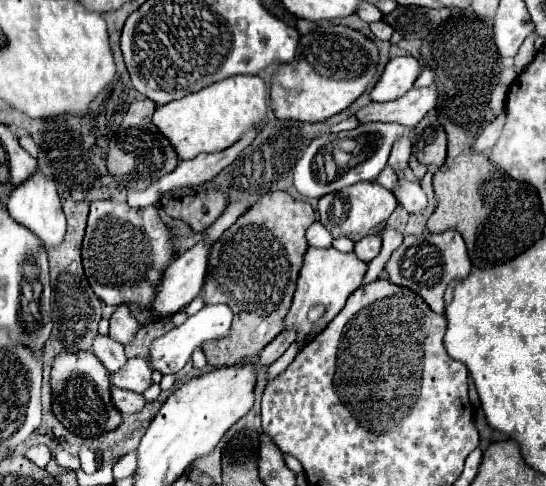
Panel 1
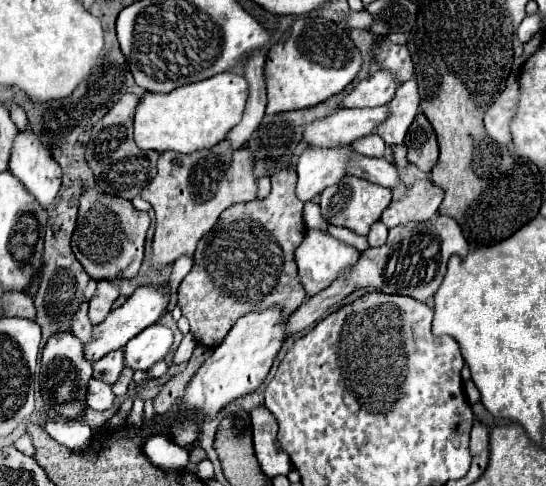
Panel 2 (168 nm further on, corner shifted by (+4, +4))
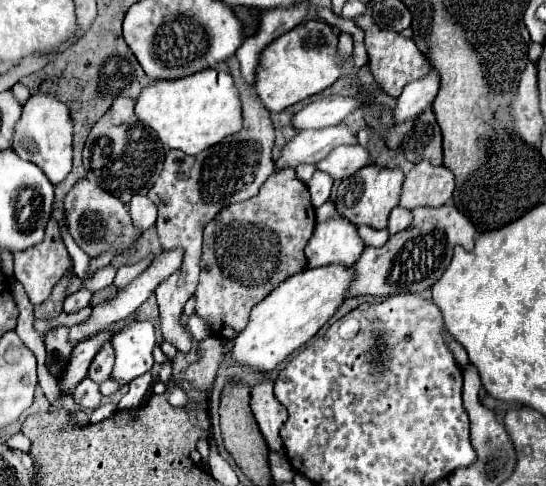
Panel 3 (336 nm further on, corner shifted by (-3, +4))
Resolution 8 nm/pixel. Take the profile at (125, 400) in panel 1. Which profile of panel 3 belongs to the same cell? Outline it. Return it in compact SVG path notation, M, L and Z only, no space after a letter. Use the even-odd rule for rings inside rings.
M85 378L77 384L77 388L71 392L75 404L79 406L79 410L95 410L101 404L101 394L99 394L99 386Z

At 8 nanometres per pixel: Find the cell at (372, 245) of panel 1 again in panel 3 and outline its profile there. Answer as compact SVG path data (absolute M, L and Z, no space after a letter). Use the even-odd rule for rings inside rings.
M395 206L393 212L391 212L391 218L389 218L389 234L395 234L399 230L405 230L409 228L409 224L413 222L413 216L411 216L411 210L407 208L401 208L401 206Z

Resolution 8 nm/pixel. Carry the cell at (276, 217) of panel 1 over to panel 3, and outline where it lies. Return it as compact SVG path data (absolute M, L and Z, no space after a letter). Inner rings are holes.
M281 170L269 176L261 186L261 192L251 200L231 204L223 208L205 228L203 228L203 254L201 254L201 276L195 290L197 316L203 316L217 338L235 338L249 322L249 312L259 304L273 288L277 288L285 278L299 274L307 268L303 254L315 228L315 208L309 200L307 186L297 180L295 170Z

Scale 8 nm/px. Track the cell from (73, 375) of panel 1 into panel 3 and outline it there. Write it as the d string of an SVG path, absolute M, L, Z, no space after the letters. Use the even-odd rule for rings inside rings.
M59 326L43 334L43 342L47 348L47 366L53 376L59 376L73 352L73 344L69 342L69 330Z

